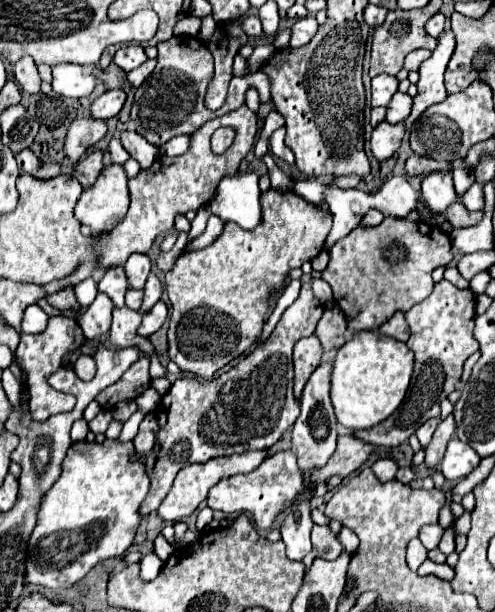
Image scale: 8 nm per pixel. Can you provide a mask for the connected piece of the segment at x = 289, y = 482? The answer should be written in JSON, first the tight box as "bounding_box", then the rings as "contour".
{"bounding_box":[206,451,300,529],"contour":[[[278,451],[262,461],[258,469],[248,475],[236,475],[218,481],[206,497],[206,505],[214,511],[224,511],[228,515],[246,513],[254,519],[258,529],[268,529],[278,513],[282,513],[284,505],[290,505],[296,497],[300,497],[300,471],[296,469],[296,457],[292,451]]]}

